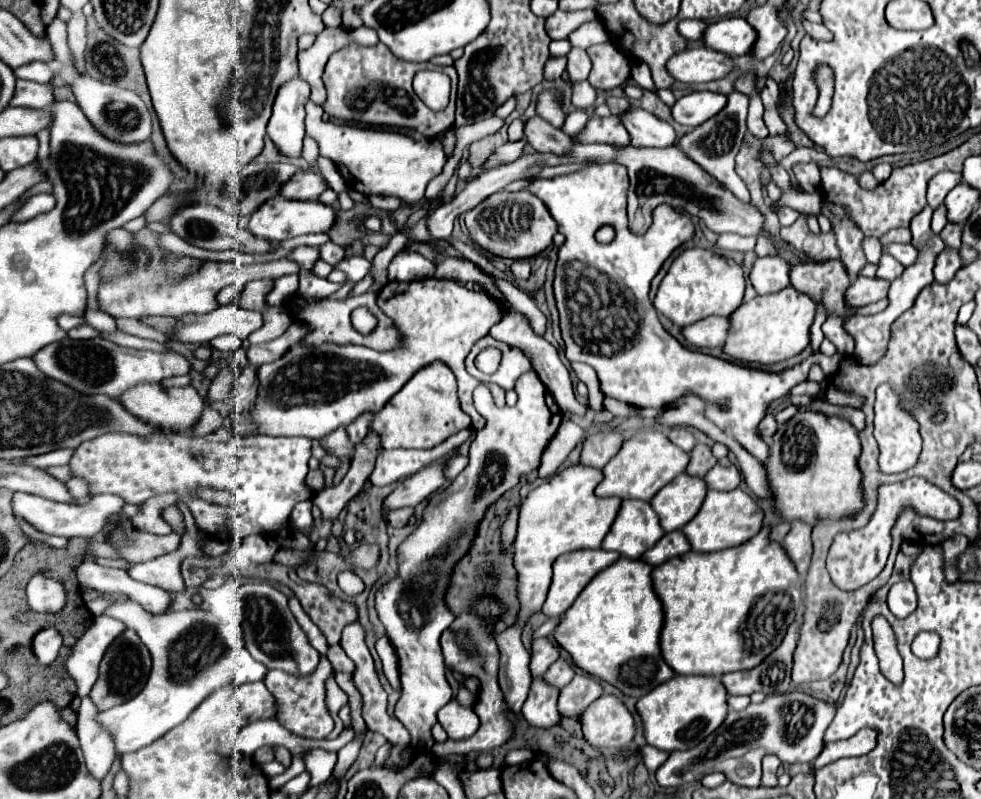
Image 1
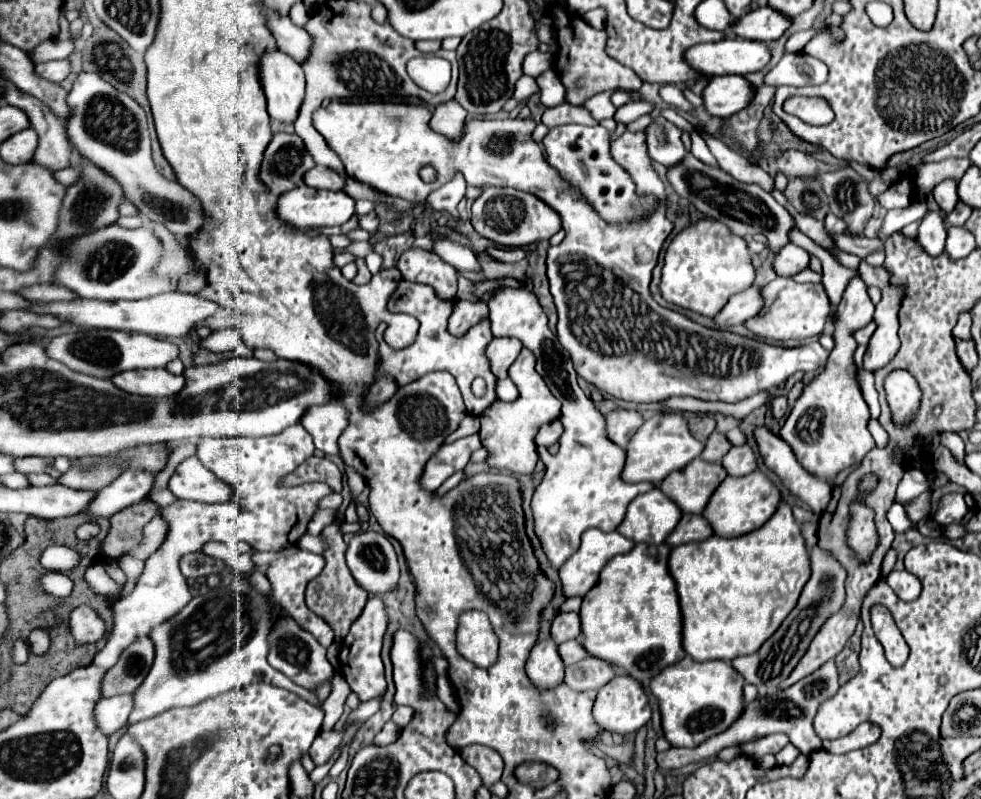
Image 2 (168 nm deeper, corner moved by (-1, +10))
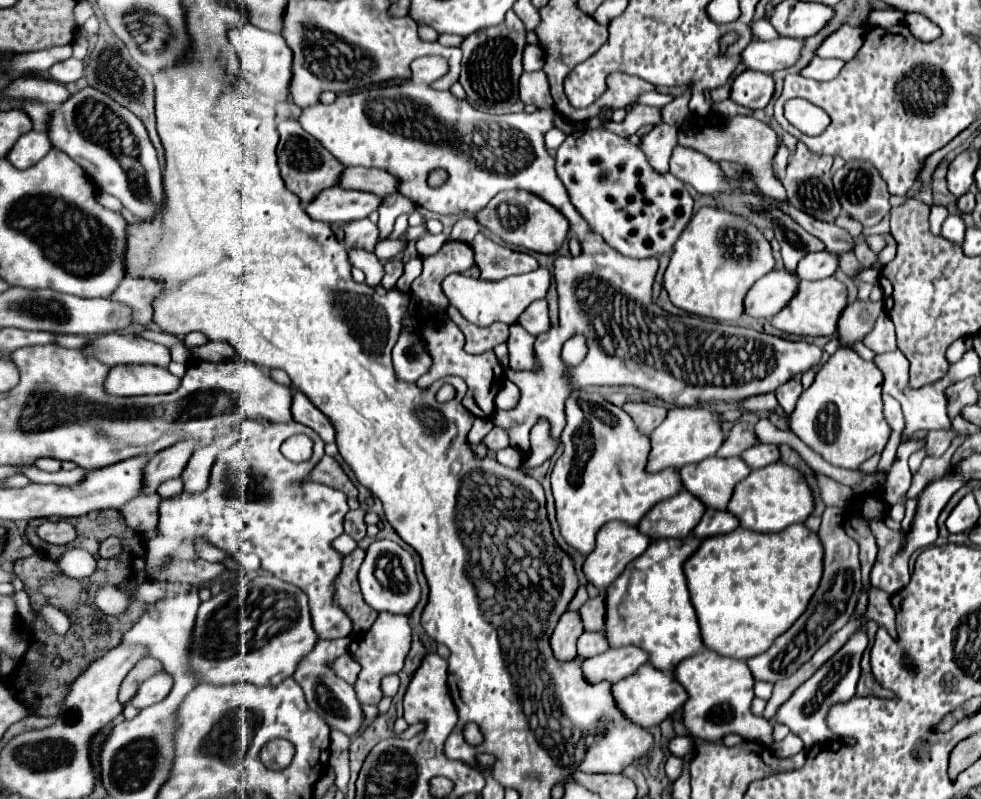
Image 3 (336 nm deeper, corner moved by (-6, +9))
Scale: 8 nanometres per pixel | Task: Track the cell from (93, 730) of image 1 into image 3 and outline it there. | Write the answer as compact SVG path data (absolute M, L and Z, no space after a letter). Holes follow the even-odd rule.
M160 671L154 677L150 677L146 683L142 683L140 691L136 693L136 697L128 705L138 707L138 709L144 709L148 705L154 705L154 703L162 701L170 693L172 685L174 685L172 675L168 675L166 671Z

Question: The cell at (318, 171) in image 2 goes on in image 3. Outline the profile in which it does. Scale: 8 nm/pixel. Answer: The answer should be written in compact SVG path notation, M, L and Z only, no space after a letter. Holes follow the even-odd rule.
M348 167L344 171L344 179L338 183L340 187L350 187L358 191L368 191L376 195L392 195L398 193L398 179L382 169L366 169L366 167Z

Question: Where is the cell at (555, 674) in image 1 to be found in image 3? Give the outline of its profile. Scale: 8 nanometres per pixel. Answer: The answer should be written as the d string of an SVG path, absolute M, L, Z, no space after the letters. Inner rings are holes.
M604 629L602 631L584 631L584 635L580 635L580 639L578 639L578 653L584 655L586 659L592 655L600 655L608 649L610 649L610 645L604 635Z

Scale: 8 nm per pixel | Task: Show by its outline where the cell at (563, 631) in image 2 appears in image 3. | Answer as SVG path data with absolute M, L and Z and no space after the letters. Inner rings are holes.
M600 591L598 597L588 599L580 607L580 615L584 615L586 631L600 631L604 627L604 617L606 617L606 591Z

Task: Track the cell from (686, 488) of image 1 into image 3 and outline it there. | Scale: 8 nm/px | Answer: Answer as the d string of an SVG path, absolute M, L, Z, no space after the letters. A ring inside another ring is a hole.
M708 457L700 463L684 465L680 477L684 489L698 497L704 505L726 509L736 483L748 477L752 469L740 457Z

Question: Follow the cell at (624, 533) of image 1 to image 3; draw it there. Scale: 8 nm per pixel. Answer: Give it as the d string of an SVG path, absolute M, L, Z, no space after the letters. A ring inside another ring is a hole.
M684 489L680 495L652 507L652 511L648 511L640 521L638 529L652 539L686 537L700 523L704 511L706 505Z

